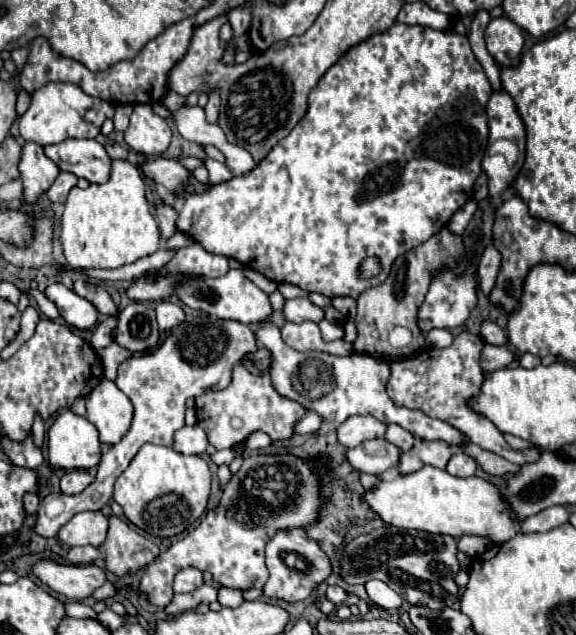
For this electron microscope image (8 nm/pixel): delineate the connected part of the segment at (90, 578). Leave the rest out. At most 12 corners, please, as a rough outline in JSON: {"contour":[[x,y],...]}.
{"contour":[[41,560],[33,572],[71,600],[89,598],[107,580],[95,564]]}

